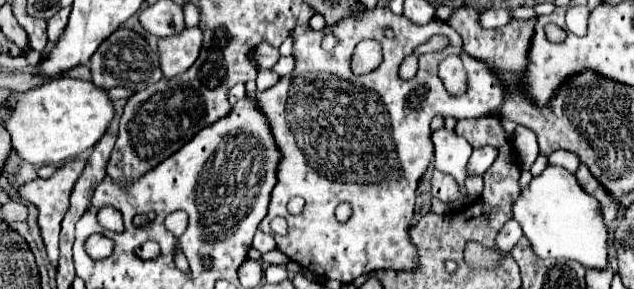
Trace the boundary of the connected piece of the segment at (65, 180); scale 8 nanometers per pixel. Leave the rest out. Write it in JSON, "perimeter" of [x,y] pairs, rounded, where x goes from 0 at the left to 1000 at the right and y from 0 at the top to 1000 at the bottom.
{"perimeter":[[[110,554],[110,561],[101,561],[82,616],[76,623],[66,623],[66,616],[57,616],[50,630],[41,630],[28,651],[28,671],[35,692],[54,706],[60,720],[60,782],[63,782],[63,810],[66,810],[66,830],[69,830],[69,851],[73,851],[73,879],[76,879],[76,900],[82,913],[82,927],[88,934],[91,927],[91,810],[95,810],[95,768],[107,727],[107,685],[110,685],[110,664],[117,651],[117,630],[123,623],[123,609],[129,602],[136,574],[136,554]]]}

